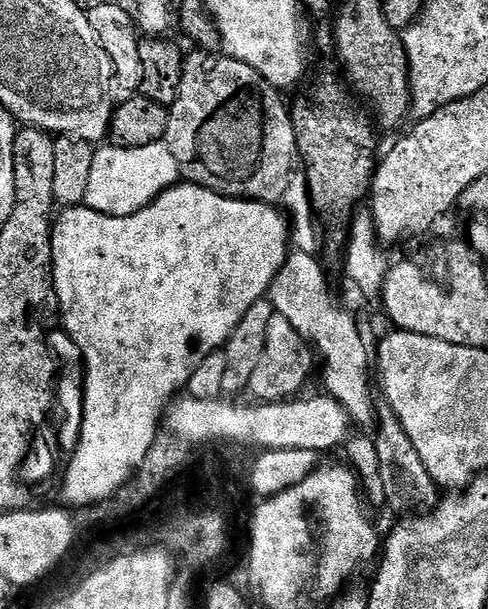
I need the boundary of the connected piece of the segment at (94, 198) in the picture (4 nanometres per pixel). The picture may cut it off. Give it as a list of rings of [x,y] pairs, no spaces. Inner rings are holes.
[[[167,141],[146,144],[146,148],[126,148],[104,144],[96,150],[94,165],[90,168],[90,185],[86,188],[83,205],[99,214],[109,214],[115,218],[130,216],[142,208],[146,208],[162,192],[181,181],[178,160],[174,160],[174,152],[170,152]]]

